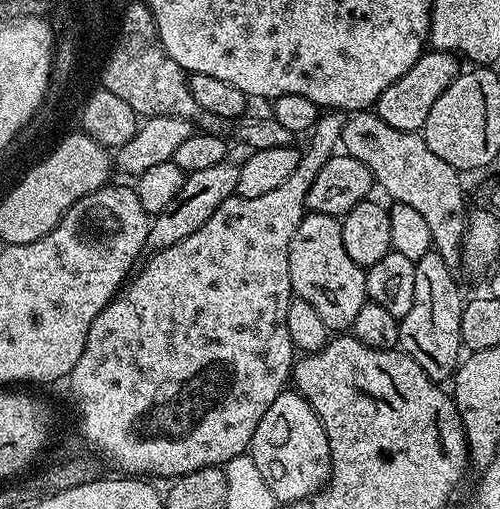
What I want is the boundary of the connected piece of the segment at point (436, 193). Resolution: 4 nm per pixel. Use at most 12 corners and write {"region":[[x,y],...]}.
{"region":[[351,112],[339,146],[389,200],[430,225],[433,248],[462,263],[461,172],[423,134]]}

